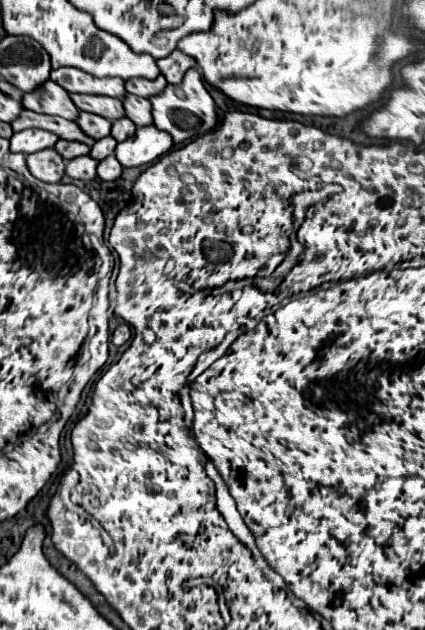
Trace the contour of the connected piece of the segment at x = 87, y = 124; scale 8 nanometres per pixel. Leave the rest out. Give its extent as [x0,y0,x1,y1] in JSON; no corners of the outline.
[77,111,111,139]

